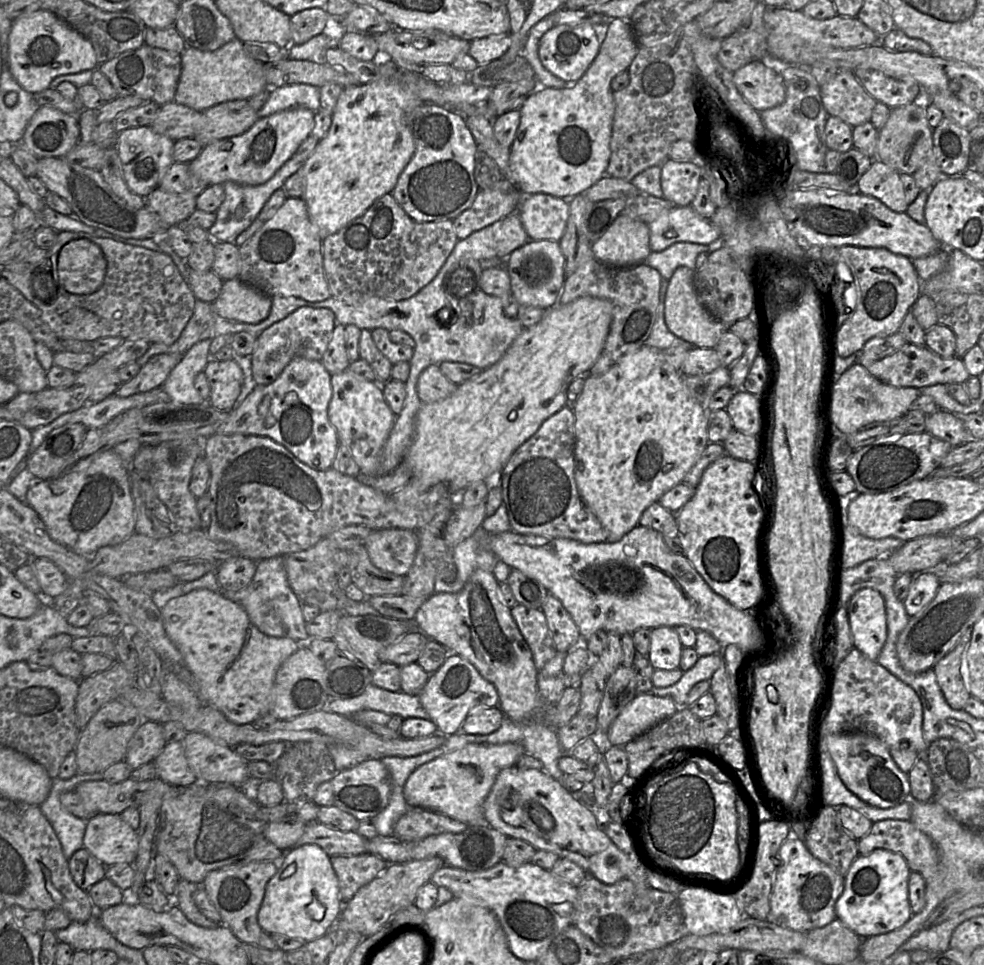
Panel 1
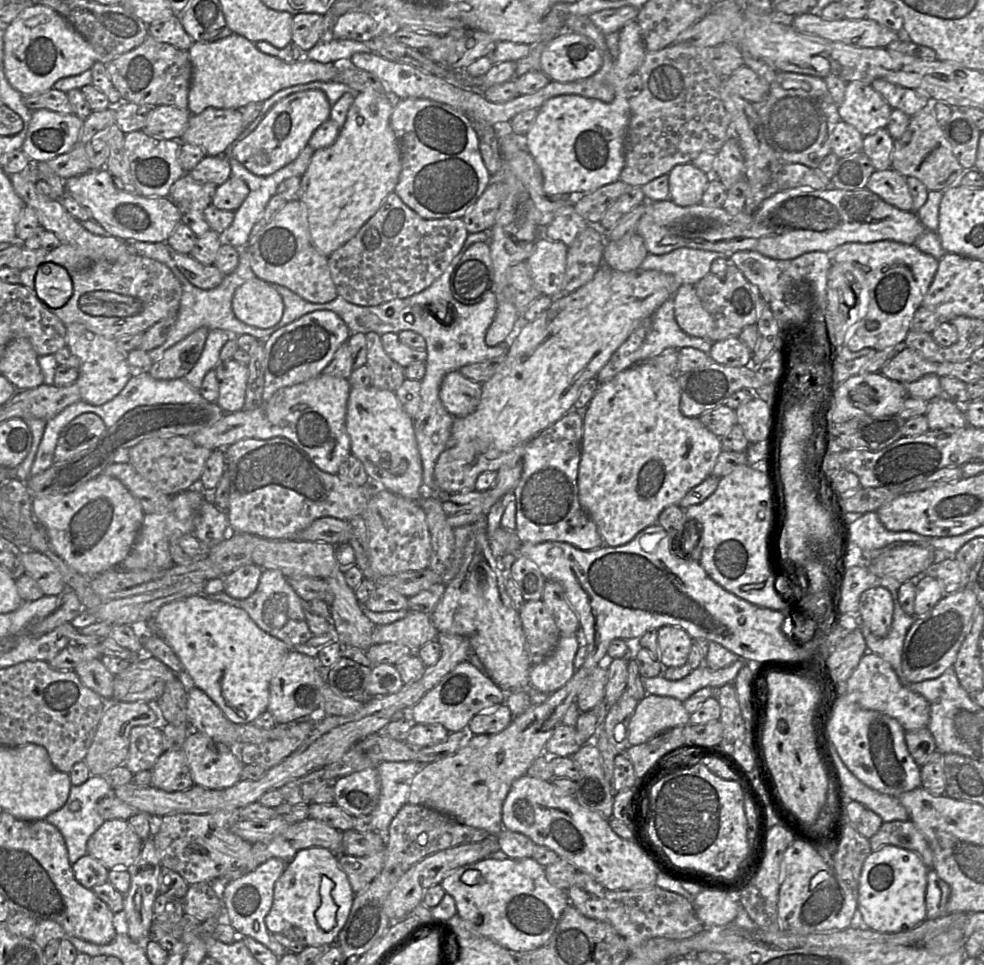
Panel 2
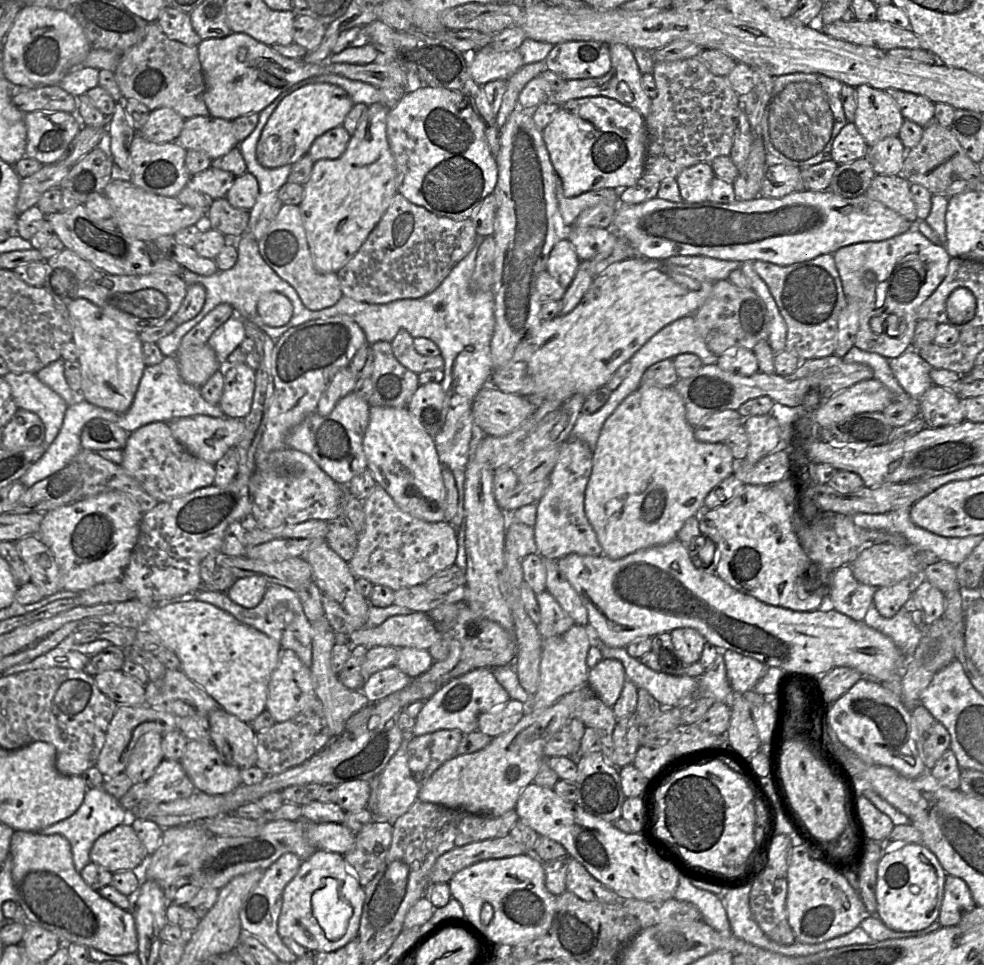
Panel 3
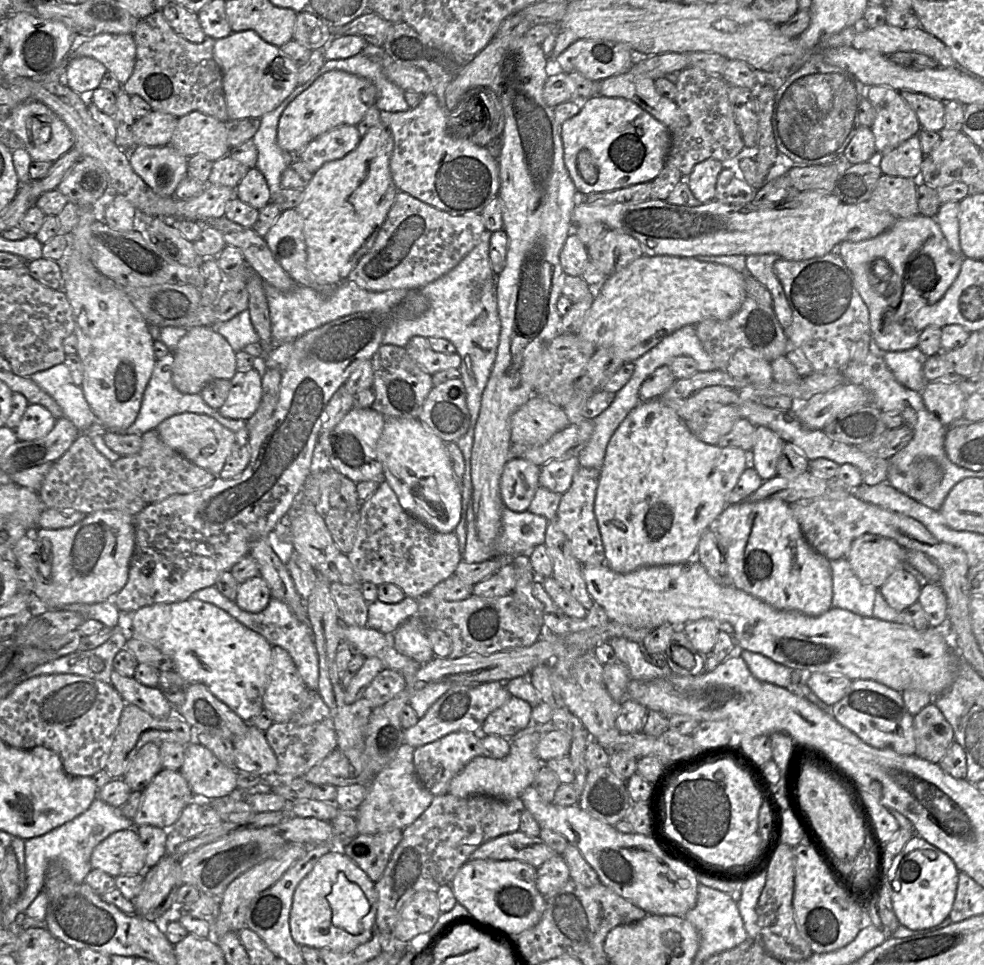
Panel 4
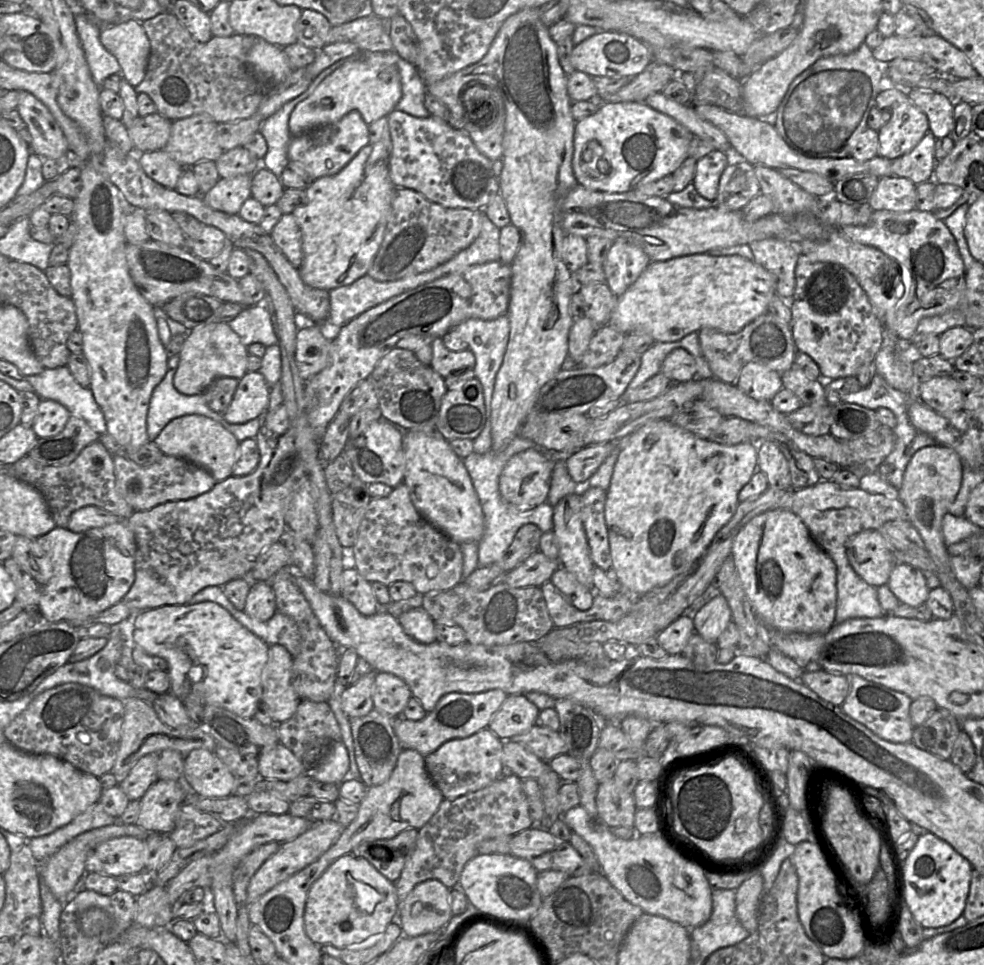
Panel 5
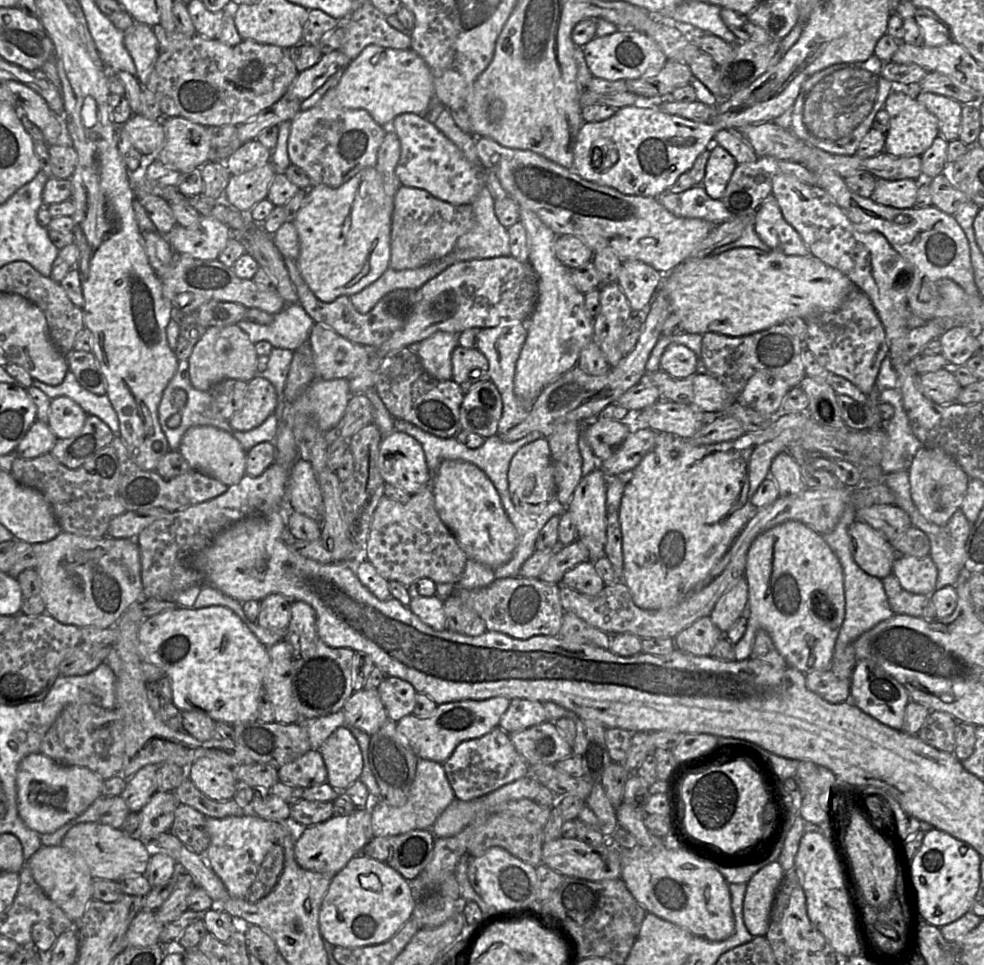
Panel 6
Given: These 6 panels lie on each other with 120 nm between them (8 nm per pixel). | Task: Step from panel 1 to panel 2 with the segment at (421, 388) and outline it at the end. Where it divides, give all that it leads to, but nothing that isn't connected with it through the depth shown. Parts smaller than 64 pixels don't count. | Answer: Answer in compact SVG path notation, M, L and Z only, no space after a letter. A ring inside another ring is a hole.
M459 371L446 374L439 389L444 408L455 418L474 412L481 394L482 384L464 377Z

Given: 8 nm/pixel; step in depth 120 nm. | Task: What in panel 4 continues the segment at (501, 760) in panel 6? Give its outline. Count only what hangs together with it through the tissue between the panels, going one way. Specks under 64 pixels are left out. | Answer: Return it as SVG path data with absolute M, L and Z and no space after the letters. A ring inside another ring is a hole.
M452 732L415 748L413 763L421 784L434 796L448 794L450 781L475 757L481 756L481 733Z

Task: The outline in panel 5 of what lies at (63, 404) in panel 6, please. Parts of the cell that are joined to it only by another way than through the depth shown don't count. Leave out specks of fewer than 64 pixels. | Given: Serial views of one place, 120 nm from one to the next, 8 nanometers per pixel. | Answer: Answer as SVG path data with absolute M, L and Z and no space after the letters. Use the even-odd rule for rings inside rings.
M42 399L32 429L38 438L52 437L63 431L71 413L68 409L50 399Z

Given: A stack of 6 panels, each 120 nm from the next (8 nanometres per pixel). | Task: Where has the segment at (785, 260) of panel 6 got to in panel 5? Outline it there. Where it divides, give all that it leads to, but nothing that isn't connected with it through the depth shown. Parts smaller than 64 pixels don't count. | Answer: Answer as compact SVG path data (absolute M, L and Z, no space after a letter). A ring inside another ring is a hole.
M703 253L676 257L667 261L651 261L638 279L618 297L608 325L624 334L645 332L653 337L655 343L678 341L692 332L698 332L702 328L712 328L728 334L737 333L757 317L768 312L769 302L776 294L776 283L776 277L771 272L754 261L738 255L711 256L708 253Z

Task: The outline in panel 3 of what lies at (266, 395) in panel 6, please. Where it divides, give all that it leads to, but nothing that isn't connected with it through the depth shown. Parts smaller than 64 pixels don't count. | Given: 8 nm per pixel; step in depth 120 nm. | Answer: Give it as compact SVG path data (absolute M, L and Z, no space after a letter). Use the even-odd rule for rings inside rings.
M245 363L225 365L223 377L223 394L218 406L226 417L243 419L252 406L255 370Z

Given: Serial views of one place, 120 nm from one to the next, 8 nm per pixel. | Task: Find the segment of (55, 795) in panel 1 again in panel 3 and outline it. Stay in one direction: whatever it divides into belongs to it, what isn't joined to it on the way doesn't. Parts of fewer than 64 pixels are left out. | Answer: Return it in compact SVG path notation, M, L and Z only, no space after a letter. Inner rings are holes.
M100 786L86 791L83 803L73 815L42 829L39 833L44 835L60 834L64 836L71 845L75 870L80 873L91 862L90 851L94 842L101 835L129 821L129 819L129 812L121 807L119 800L109 794L103 786Z

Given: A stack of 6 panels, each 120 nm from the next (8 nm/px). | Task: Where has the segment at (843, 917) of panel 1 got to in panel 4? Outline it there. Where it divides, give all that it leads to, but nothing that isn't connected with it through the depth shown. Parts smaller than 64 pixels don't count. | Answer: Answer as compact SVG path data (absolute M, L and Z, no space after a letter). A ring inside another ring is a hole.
M915 834L893 858L887 871L892 907L900 925L922 930L945 920L955 900L959 872L949 855Z

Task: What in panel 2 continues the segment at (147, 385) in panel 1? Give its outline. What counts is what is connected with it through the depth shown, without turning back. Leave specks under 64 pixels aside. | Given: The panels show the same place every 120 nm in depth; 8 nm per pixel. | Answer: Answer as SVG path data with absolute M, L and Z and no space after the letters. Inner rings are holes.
M201 327L166 350L160 360L153 363L148 374L157 380L184 377L201 356L209 329Z

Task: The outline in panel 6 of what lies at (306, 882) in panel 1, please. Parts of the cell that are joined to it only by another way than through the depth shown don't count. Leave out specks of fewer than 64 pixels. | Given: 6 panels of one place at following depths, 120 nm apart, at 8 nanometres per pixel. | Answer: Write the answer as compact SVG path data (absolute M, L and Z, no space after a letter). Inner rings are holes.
M360 853L331 878L319 911L319 929L333 946L376 945L390 939L411 918L415 903L415 892L407 879L389 865Z

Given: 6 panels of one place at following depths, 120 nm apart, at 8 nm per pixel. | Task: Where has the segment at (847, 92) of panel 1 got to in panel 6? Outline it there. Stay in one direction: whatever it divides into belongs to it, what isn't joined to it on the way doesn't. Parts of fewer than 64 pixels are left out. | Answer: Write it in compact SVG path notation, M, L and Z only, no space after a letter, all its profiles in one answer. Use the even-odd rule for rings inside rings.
M892 91L887 97L883 109L889 115L889 127L885 133L884 153L896 157L914 157L922 155L939 136L938 120L914 95L902 91Z

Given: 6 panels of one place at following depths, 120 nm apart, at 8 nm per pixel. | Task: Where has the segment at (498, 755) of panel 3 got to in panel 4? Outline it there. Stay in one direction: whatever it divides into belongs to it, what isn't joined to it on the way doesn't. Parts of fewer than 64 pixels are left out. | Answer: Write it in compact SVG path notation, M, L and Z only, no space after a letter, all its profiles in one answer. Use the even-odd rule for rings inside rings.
M532 723L511 738L509 754L500 759L477 756L473 758L451 781L448 793L456 797L468 797L483 794L503 800L521 797L526 788L533 784L534 778L542 765L536 754L536 745L548 726Z

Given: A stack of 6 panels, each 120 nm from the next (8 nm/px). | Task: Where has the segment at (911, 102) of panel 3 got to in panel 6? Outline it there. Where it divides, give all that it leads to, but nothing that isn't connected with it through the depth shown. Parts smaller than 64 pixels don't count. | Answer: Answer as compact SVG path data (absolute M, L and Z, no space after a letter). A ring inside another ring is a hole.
M916 91L914 97L937 118L939 136L947 142L958 139L961 129L962 104L943 95L922 91Z

